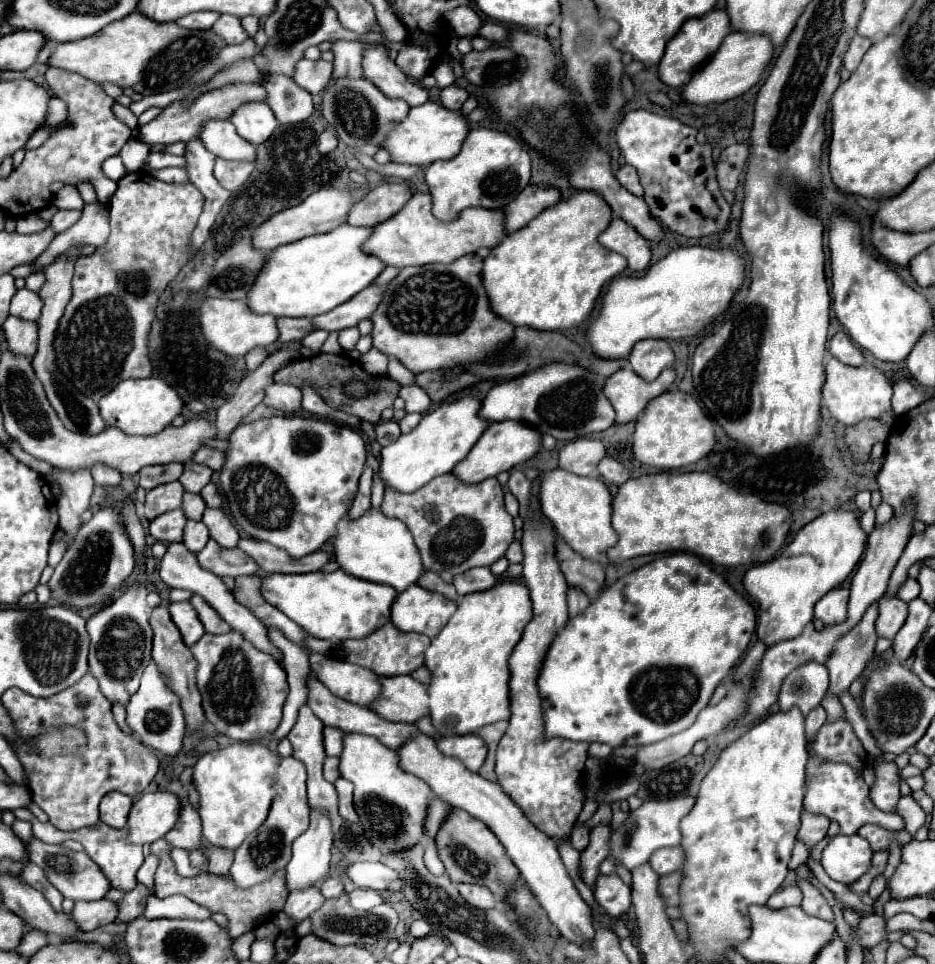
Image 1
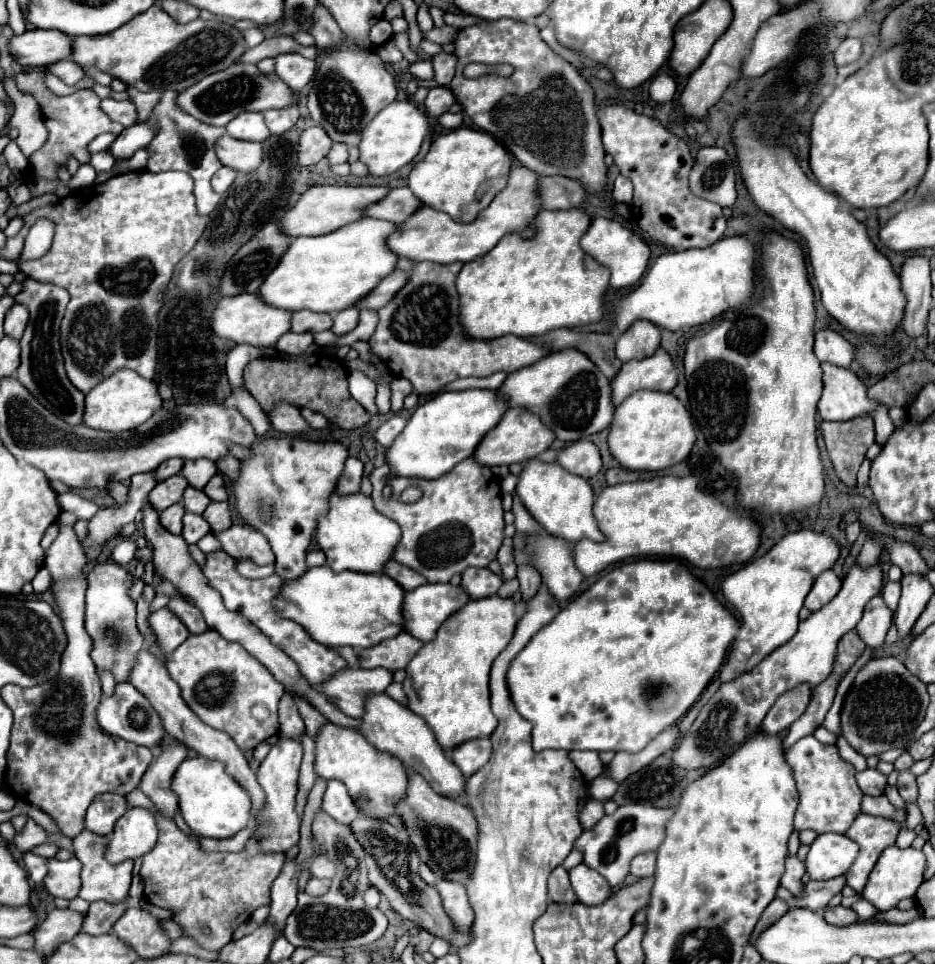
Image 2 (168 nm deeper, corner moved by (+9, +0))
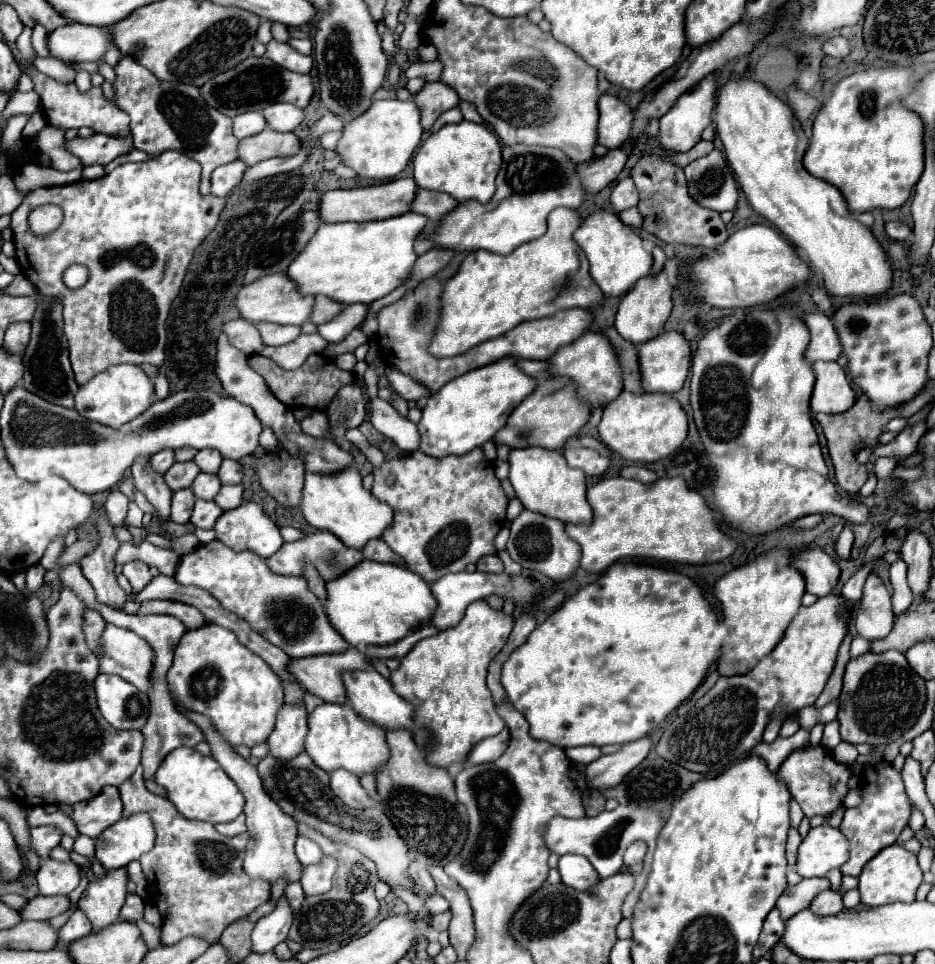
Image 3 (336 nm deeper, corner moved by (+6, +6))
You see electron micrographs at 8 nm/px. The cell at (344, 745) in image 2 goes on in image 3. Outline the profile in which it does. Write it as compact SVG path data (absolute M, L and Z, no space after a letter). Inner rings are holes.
M321 704L309 716L309 734L305 738L305 752L311 760L325 772L335 772L339 768L353 772L355 776L377 774L377 768L385 766L389 760L389 746L385 744L385 732L379 726L363 720L353 712L351 706Z

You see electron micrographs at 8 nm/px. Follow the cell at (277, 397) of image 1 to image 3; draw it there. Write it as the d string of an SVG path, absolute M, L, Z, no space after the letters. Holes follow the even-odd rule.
M315 410L311 416L301 420L301 428L305 434L313 436L313 438L329 438L329 422L327 422L327 414L321 410Z

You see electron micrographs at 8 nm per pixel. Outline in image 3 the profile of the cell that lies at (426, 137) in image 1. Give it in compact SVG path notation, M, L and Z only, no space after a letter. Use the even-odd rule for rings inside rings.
M375 100L365 114L343 128L343 138L339 140L335 152L343 158L345 166L351 166L363 178L395 178L399 172L403 172L405 164L411 160L415 148L421 142L423 128L419 116L419 108L413 100Z

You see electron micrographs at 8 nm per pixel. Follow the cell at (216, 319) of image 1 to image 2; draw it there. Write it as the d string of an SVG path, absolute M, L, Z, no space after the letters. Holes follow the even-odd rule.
M238 294L234 298L222 298L212 314L212 330L220 338L232 342L250 342L252 346L274 346L274 342L290 330L292 312L266 304L260 294Z

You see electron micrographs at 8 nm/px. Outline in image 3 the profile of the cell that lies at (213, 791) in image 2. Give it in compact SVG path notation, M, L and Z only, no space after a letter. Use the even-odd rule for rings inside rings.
M191 748L173 750L159 766L155 780L167 790L167 798L175 804L175 808L189 820L203 820L211 824L233 822L245 806L245 798L241 796L239 788L219 768L217 760L211 756L203 756Z

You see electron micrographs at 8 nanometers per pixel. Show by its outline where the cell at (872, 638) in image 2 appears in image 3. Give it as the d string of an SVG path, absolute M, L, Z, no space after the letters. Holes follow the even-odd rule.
M869 574L863 588L863 598L855 610L855 628L857 634L867 640L885 638L893 628L893 610L891 596L877 574Z

